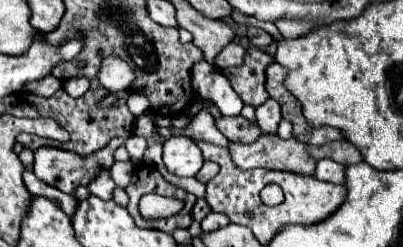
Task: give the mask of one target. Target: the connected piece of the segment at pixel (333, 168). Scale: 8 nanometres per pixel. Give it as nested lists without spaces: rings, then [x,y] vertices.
[[[322,158],[320,162],[316,162],[316,174],[318,180],[326,180],[326,182],[334,182],[334,184],[342,184],[344,182],[344,166],[330,160],[330,158]]]

